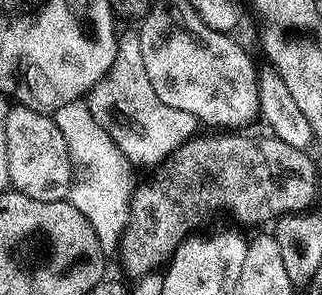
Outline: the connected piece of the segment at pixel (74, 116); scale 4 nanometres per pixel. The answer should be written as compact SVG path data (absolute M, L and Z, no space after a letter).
M85 102L69 103L61 107L56 112L56 122L62 136L66 138L66 149L70 152L73 166L81 172L71 186L68 202L76 205L76 209L88 217L103 248L115 248L130 219L130 197L136 186L136 179L130 176L132 164L123 158L109 133L93 119Z

